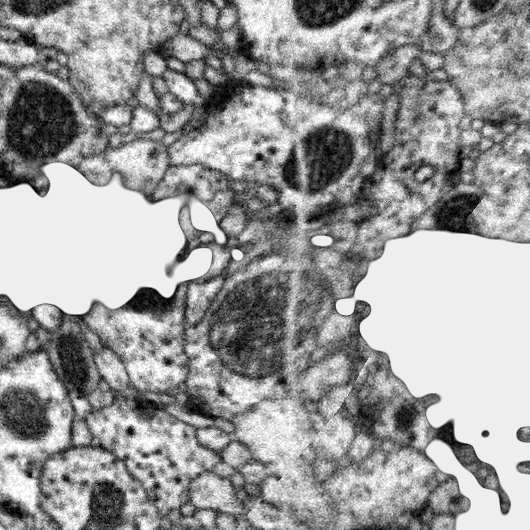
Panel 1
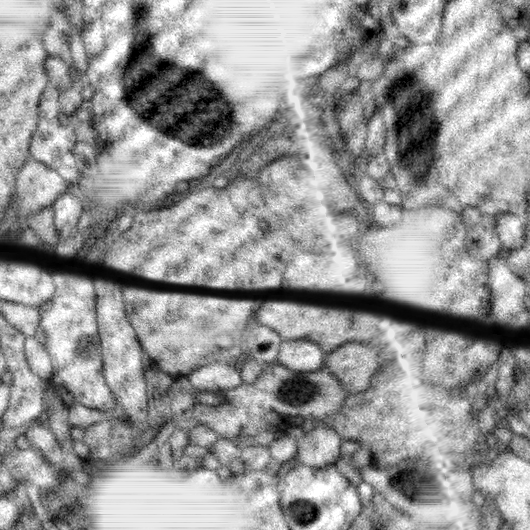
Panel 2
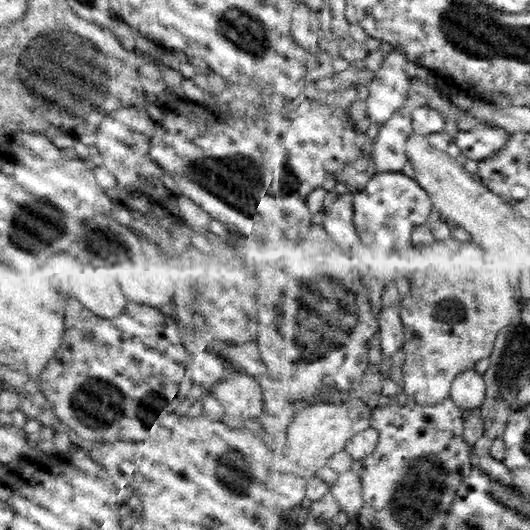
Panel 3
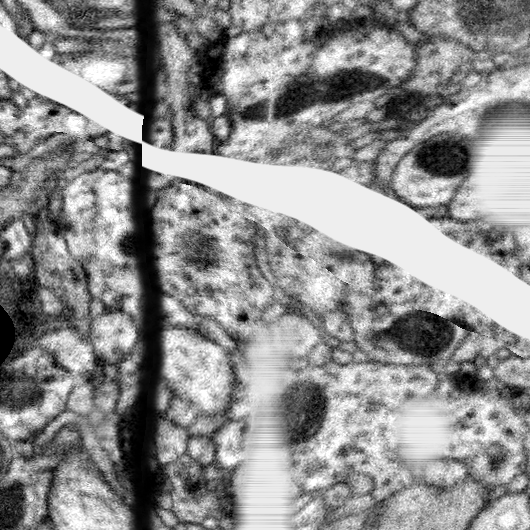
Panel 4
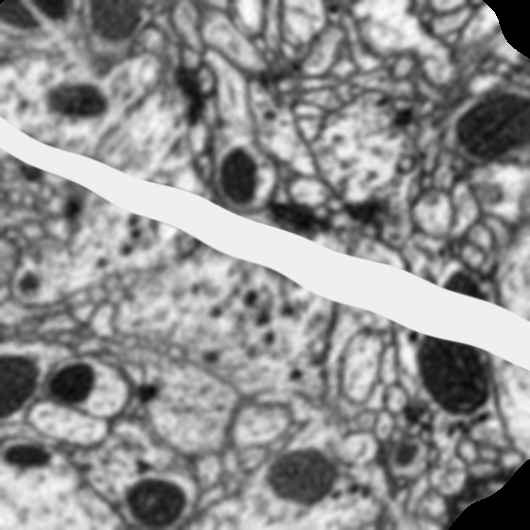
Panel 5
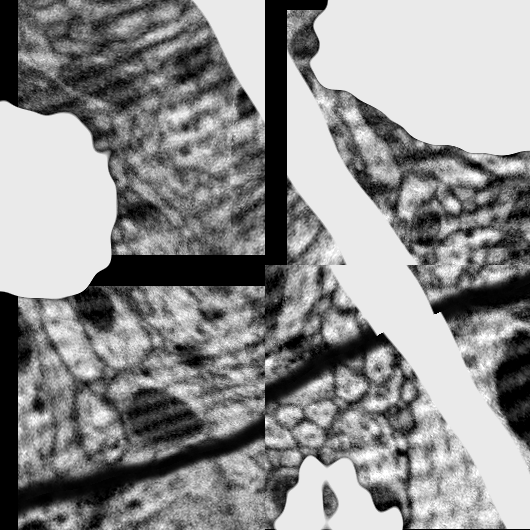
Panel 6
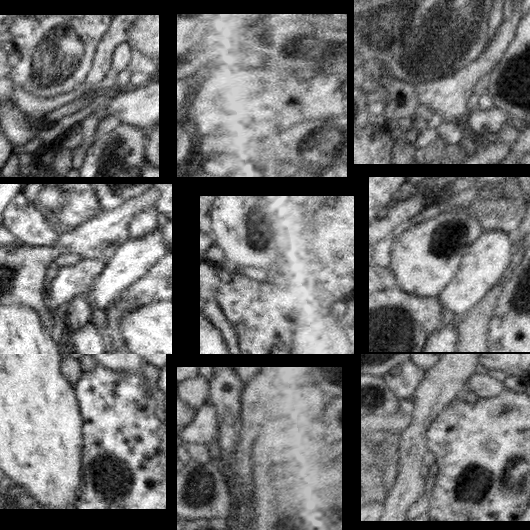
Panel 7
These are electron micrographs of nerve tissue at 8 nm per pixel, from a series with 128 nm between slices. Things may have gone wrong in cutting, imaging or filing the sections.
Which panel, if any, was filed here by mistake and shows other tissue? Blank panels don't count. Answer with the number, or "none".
2

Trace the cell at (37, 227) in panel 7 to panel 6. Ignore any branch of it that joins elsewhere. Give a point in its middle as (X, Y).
(498, 275)

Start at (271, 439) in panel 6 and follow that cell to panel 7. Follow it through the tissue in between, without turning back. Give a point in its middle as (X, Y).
(201, 429)

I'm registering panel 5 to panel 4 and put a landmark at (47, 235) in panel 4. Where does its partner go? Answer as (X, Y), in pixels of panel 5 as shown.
(425, 114)

